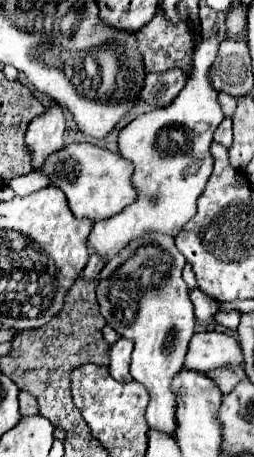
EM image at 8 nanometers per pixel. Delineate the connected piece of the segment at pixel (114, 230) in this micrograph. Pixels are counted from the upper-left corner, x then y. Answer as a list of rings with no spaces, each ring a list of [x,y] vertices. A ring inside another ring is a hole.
[[[212,36],[206,42],[200,42],[194,52],[194,74],[188,78],[188,84],[184,90],[176,96],[176,100],[166,108],[156,108],[148,114],[138,116],[132,120],[118,136],[120,154],[128,158],[134,164],[134,186],[138,190],[138,200],[130,206],[126,206],[120,214],[100,220],[94,224],[88,248],[102,258],[112,258],[122,248],[128,246],[134,238],[148,230],[166,232],[176,236],[178,230],[196,214],[196,200],[202,194],[210,174],[212,174],[212,154],[210,144],[216,128],[220,126],[224,114],[220,110],[220,104],[216,100],[216,90],[212,90],[208,82],[208,70],[216,58],[218,40]],[[162,128],[182,128],[184,134],[190,140],[190,146],[186,152],[162,152],[158,148],[158,134]],[[156,198],[156,202],[152,202]]]

